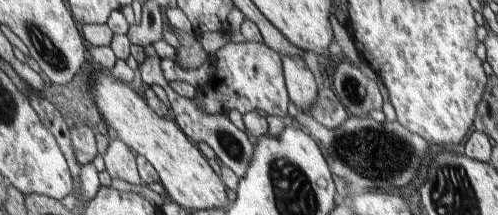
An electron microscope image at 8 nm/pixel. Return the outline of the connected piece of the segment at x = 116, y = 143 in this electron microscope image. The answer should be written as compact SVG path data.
M119 137L109 141L107 151L103 155L106 170L111 177L118 177L133 185L143 184L138 168L138 156Z

